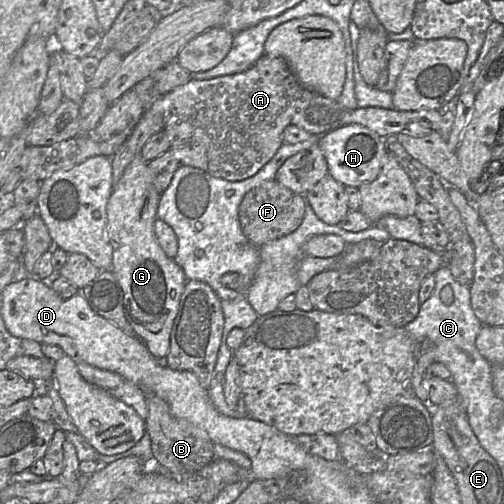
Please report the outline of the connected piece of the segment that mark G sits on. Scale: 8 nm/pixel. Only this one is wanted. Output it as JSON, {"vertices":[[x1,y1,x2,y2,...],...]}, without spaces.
{"vertices":[[138,155,126,167,106,207,106,236,111,244,113,257,111,271,123,291,125,317,133,330,133,335,146,345,150,354,156,359,164,358,168,354,171,329,185,283,188,281,183,269,173,259,166,256,155,236,154,222,157,219,160,196,161,194,153,184,148,162]]}

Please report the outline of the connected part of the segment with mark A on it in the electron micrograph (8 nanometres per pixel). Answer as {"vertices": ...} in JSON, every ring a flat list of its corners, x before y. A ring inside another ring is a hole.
{"vertices":[[263,54,254,65,243,72,210,79,189,79,186,83,155,99,150,109,163,115,163,130,169,137,170,150,181,165,200,168,214,177,228,181,241,181,255,175,283,144,283,132,291,124,311,135,324,135,348,124,359,124,386,138,401,132,409,132,408,134,437,132,442,119,442,110,344,108,337,100,304,87,284,58,267,54]]}

